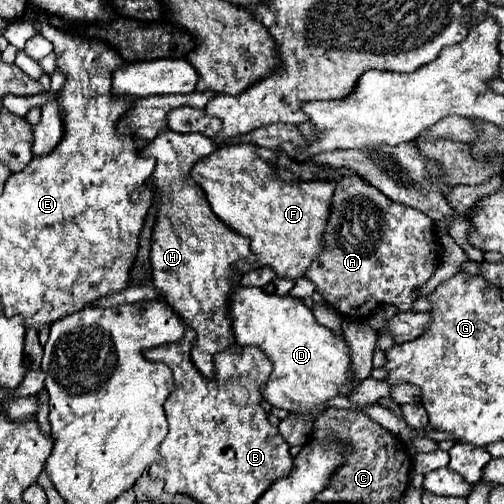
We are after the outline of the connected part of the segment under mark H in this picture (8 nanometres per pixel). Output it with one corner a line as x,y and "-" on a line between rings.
164,130
142,150
144,156
156,158
156,170
152,174
152,184
154,184
154,192
158,192
160,196
160,206
156,212
156,226
152,234
152,250
150,250
152,284
164,296
164,300
174,308
174,312
178,312
180,318
196,332
196,344
192,348
192,362
204,378
216,376
214,356
236,344
234,332
232,332
232,316
228,312
230,312
230,296
234,294
234,288
240,284
242,274
238,272
234,262
244,260
250,254
250,240
234,234
230,228
226,228
216,218
216,214
212,212
206,200
204,190
198,186
198,182
190,178
194,164
200,162
204,156
210,156
214,150
216,146
204,134
176,134
172,130

